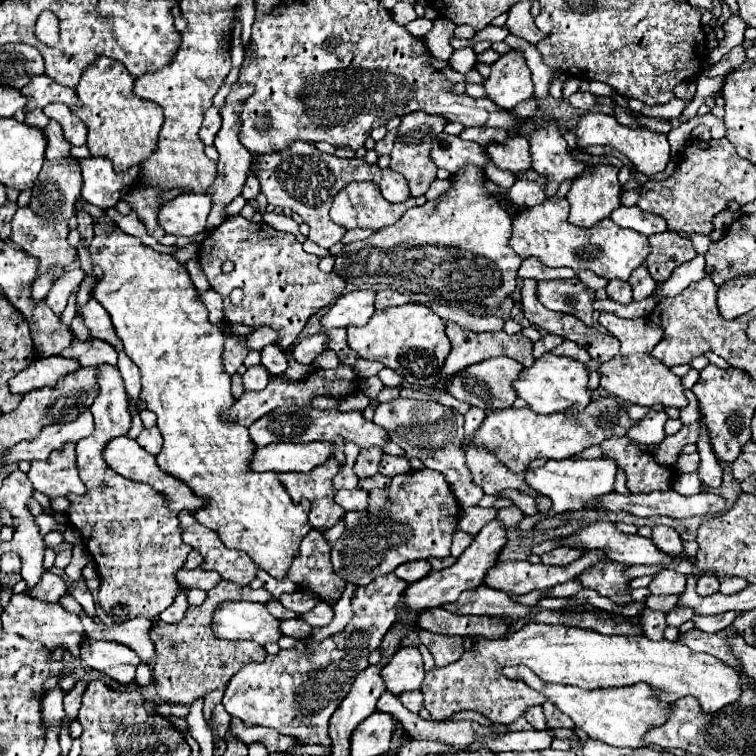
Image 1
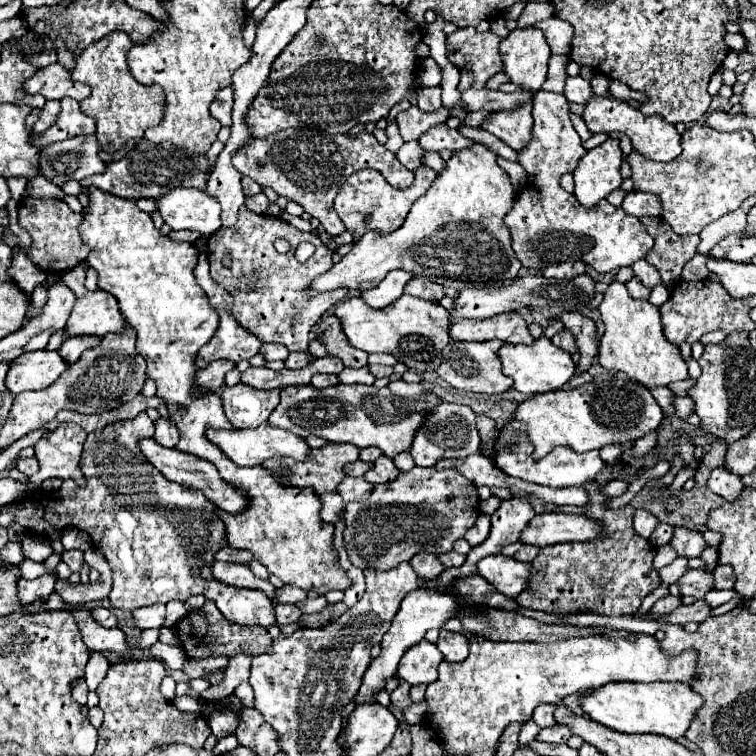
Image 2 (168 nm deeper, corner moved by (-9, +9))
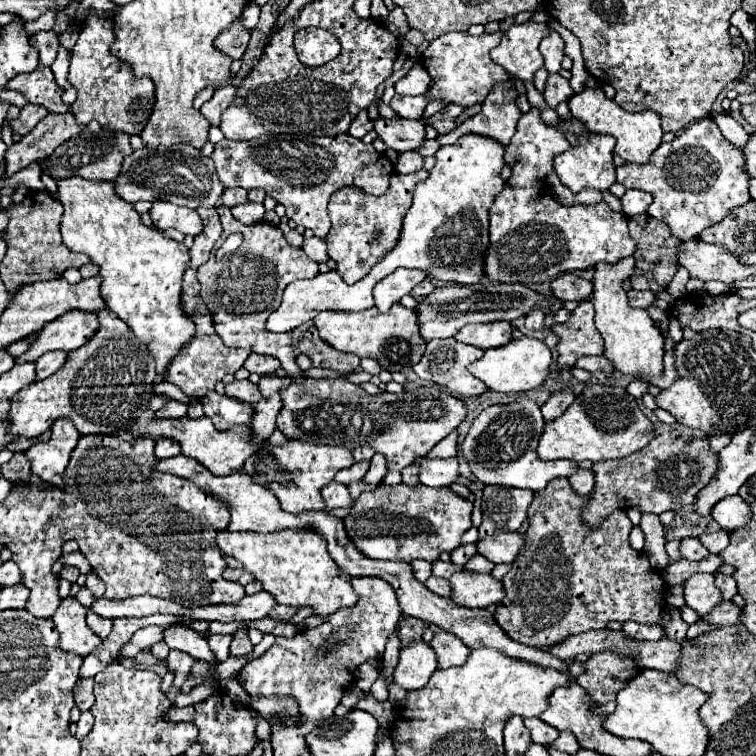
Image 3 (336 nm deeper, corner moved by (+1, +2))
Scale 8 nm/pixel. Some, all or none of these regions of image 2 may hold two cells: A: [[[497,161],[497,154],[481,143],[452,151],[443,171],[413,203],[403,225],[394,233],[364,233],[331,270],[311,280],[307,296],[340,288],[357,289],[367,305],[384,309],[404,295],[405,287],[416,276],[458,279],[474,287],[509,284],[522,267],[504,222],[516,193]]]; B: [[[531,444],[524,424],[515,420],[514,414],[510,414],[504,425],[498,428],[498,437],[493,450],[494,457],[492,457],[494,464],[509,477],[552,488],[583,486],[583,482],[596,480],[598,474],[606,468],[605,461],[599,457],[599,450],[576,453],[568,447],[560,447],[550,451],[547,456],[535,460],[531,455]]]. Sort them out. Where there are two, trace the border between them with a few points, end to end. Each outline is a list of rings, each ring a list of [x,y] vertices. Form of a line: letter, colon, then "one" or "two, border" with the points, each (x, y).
A: two, border (416, 275), (411, 270), (393, 268), (372, 288), (361, 291)
B: one

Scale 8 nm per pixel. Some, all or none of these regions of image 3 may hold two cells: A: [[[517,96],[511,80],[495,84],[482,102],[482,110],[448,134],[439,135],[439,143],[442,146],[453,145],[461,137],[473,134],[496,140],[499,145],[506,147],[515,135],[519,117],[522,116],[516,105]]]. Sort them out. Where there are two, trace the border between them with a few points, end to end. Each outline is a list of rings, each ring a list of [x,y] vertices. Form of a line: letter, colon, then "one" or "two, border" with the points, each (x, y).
A: one

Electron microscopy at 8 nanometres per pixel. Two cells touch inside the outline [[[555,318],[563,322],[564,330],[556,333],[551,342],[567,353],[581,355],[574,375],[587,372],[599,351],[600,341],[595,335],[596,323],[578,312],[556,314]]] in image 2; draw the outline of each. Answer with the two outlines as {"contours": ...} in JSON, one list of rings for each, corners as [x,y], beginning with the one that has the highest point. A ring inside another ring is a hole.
{"contours":[[[[578,312],[556,314],[556,319],[563,322],[564,330],[573,333],[581,355],[574,375],[581,375],[593,365],[593,359],[598,356],[600,341],[596,338],[596,323]]],[[[561,330],[561,332],[556,333],[551,342],[554,343],[557,347],[564,349],[567,353],[574,354],[578,353],[578,347],[576,339],[569,330]]]]}

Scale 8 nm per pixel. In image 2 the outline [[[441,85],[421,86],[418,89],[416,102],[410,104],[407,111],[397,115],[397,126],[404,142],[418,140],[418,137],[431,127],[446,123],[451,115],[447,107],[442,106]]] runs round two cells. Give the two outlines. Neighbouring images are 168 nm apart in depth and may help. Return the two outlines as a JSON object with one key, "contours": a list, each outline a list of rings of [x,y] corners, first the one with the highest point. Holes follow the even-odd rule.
{"contours":[[[[439,84],[429,87],[421,86],[421,88],[418,89],[415,104],[418,105],[418,108],[421,109],[421,111],[437,111],[437,109],[442,107],[441,91],[441,85]]],[[[410,104],[407,111],[400,111],[397,115],[397,126],[404,142],[418,140],[418,137],[431,127],[446,123],[451,111],[447,107],[441,107],[437,111],[425,112],[418,108],[418,105]]]]}

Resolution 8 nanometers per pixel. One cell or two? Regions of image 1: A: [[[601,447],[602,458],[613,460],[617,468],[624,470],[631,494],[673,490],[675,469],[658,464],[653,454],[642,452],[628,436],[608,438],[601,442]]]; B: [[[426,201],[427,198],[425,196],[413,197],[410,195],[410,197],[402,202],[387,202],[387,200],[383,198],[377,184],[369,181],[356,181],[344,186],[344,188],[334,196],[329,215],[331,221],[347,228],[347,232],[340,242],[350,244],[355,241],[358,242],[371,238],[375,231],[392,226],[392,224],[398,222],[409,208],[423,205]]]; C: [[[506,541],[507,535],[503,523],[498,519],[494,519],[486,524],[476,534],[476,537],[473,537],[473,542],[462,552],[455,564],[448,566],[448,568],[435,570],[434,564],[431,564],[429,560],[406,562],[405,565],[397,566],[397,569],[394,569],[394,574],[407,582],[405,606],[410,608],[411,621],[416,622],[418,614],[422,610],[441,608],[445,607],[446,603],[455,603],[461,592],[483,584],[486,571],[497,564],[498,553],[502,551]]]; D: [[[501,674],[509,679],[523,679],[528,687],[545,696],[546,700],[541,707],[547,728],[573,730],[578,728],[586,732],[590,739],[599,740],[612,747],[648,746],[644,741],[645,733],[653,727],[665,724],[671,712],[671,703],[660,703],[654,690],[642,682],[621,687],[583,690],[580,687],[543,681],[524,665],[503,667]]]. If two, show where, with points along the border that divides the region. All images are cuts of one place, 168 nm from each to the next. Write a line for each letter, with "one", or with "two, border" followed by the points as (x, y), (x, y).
A: one
B: two, border (347, 230), (352, 227), (368, 227), (374, 231)
C: two, border (433, 567), (426, 575), (407, 585)
D: two, border (546, 700), (568, 716), (575, 728)

